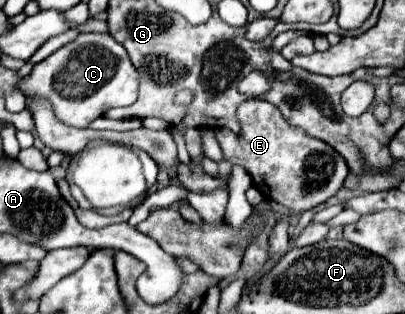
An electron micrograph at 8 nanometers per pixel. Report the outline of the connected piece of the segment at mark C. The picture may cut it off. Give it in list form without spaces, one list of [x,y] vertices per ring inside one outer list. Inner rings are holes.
[[[79,34],[71,44],[35,64],[33,72],[19,82],[21,92],[41,92],[51,100],[57,118],[69,126],[87,128],[109,108],[129,106],[137,100],[139,74],[131,64],[127,50],[109,34]]]

